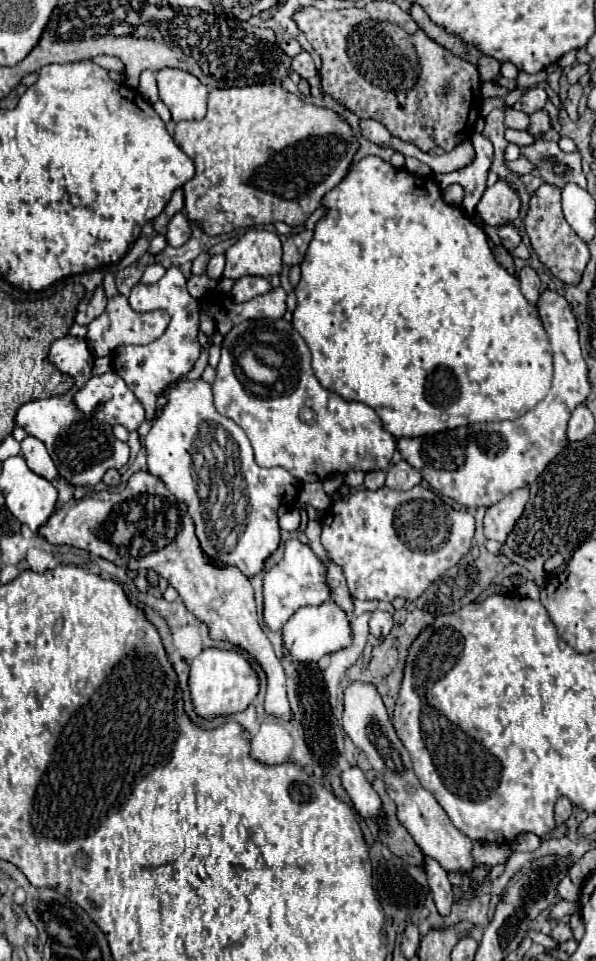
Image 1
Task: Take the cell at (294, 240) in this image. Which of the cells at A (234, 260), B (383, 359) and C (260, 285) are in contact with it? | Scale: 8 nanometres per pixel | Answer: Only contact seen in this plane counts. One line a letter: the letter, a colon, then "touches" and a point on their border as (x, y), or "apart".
A: touches (282, 251)
B: touches (307, 246)
C: apart

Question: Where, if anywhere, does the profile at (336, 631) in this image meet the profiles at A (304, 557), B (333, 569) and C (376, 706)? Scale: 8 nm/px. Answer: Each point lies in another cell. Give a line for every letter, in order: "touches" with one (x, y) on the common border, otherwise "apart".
A: touches (302, 607)
B: touches (340, 607)
C: apart

